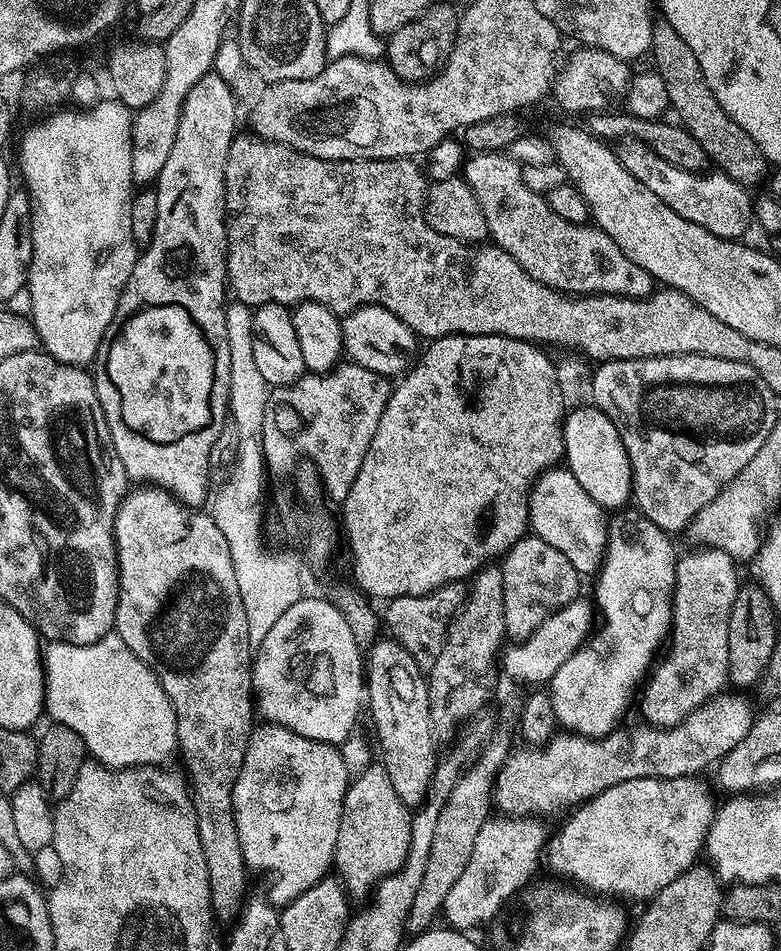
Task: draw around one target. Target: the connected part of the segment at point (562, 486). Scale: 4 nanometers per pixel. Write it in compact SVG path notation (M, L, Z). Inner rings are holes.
M557 466L543 472L528 493L528 523L531 531L538 538L542 538L542 542L554 546L554 550L558 550L568 559L570 566L574 566L578 573L595 574L600 571L600 563L604 561L604 551L608 545L608 521L605 509L600 508L598 502L594 502L594 498L586 494L586 490L582 490L578 478L574 478L574 474L567 467Z

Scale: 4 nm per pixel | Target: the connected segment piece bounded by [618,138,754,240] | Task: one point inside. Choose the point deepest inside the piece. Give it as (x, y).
(711, 199)

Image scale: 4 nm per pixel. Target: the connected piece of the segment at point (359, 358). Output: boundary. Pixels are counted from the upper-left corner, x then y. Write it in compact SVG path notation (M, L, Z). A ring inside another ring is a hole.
M363 304L361 308L347 313L340 321L340 329L344 343L343 353L347 359L366 370L374 370L374 374L379 376L399 377L409 370L417 355L416 333L412 332L410 326L406 326L406 322L399 320L390 310L377 304Z

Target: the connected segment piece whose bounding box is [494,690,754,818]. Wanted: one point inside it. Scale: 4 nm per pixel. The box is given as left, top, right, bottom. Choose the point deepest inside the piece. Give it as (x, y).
(537, 781)

